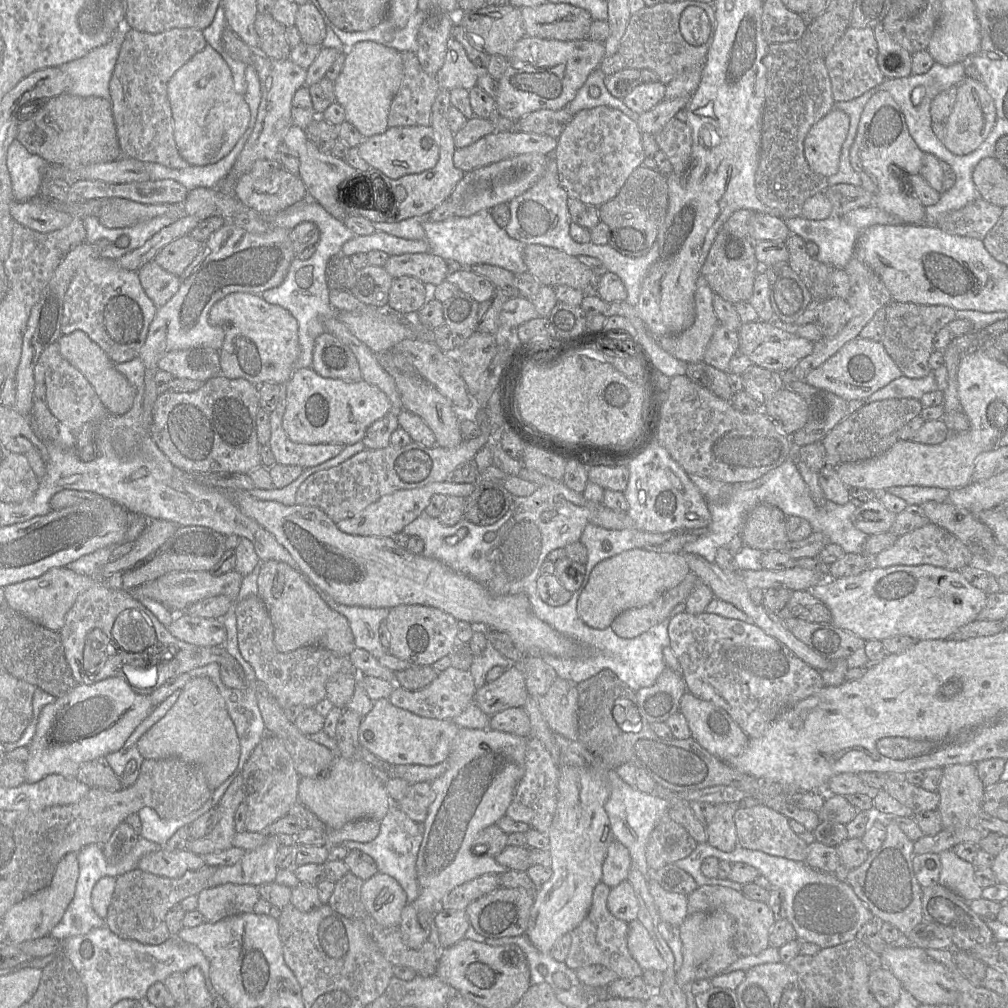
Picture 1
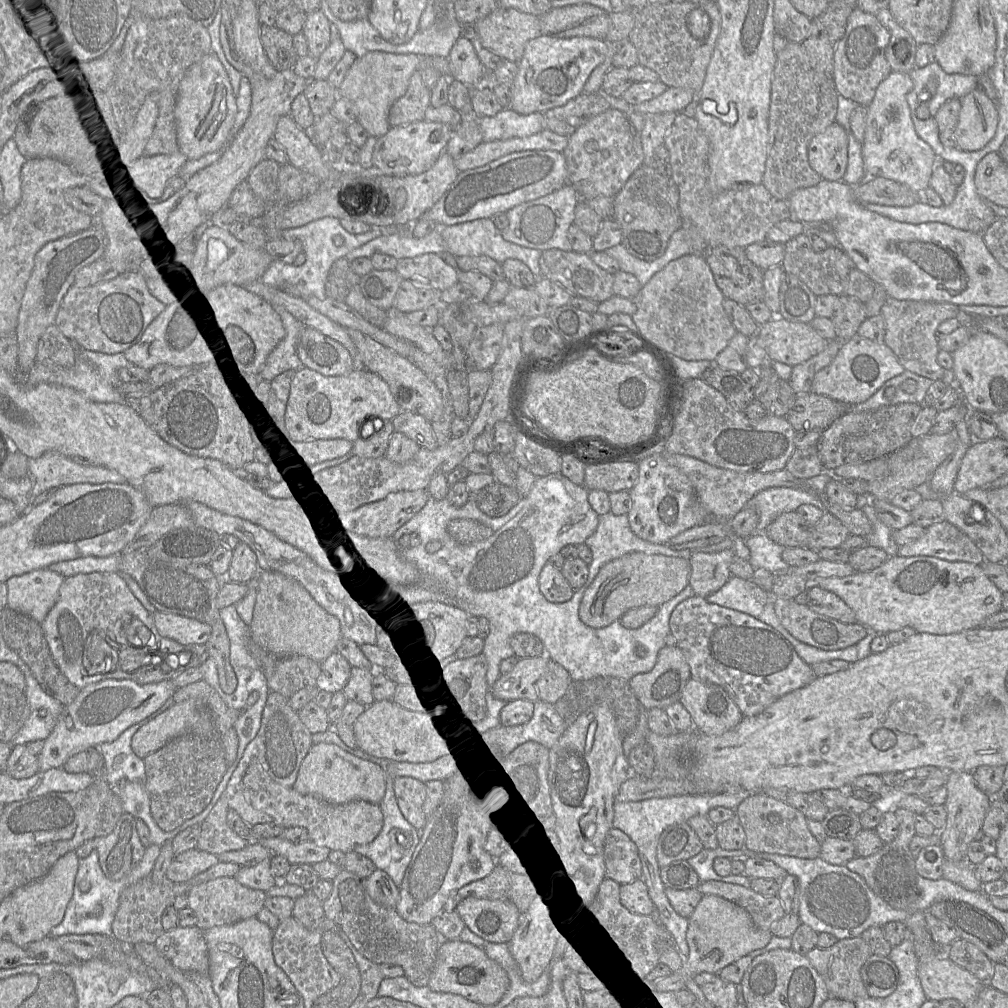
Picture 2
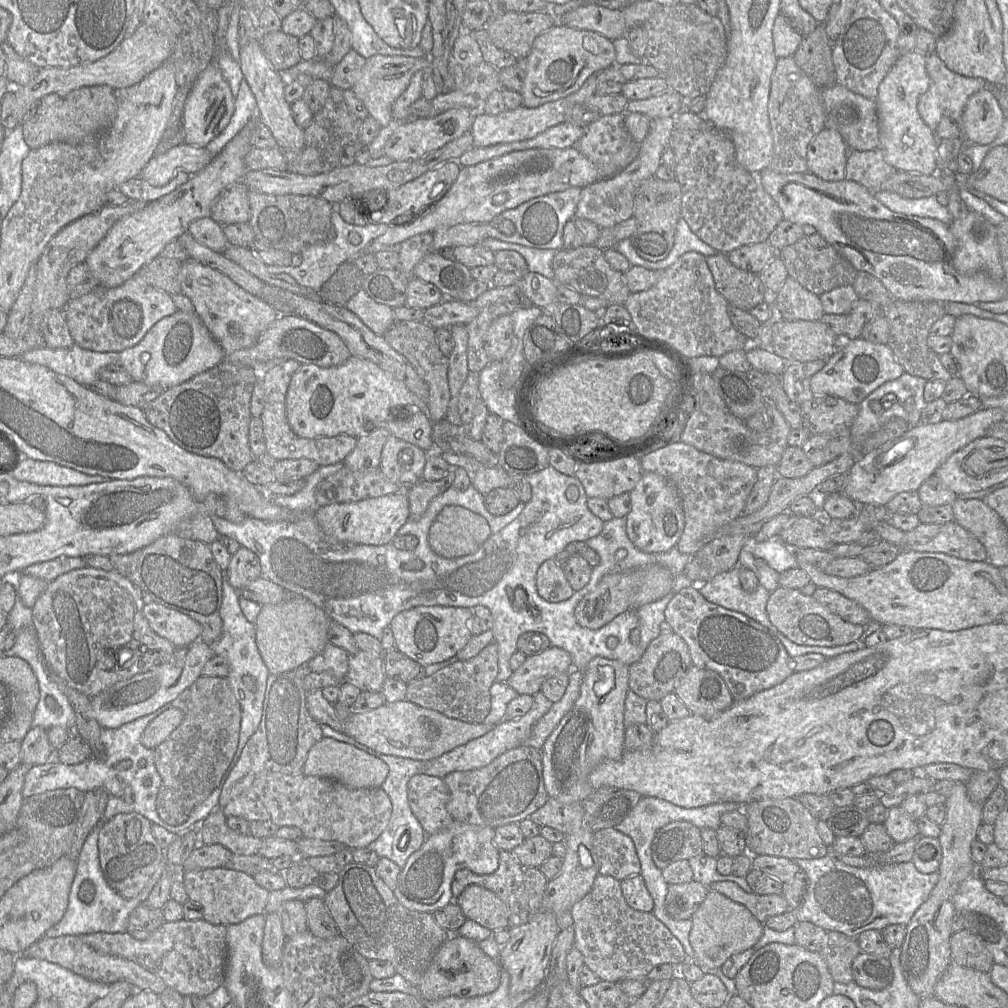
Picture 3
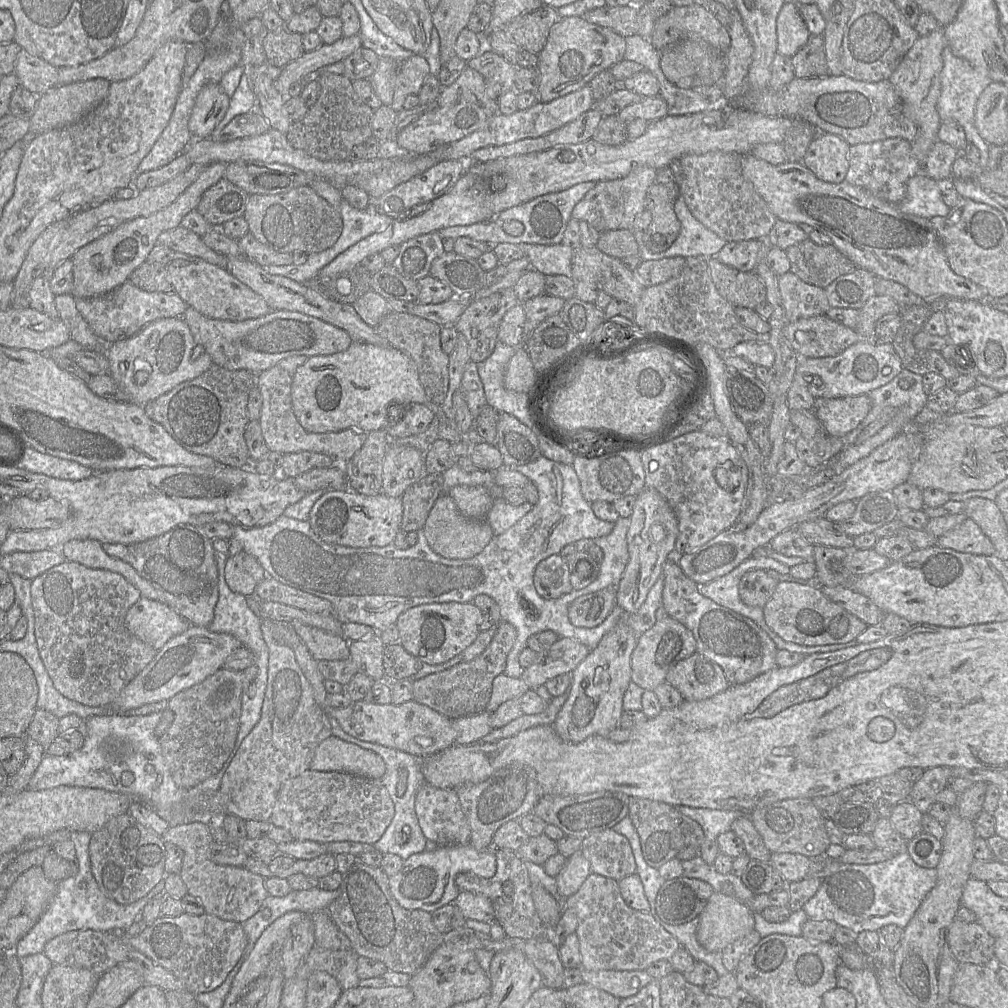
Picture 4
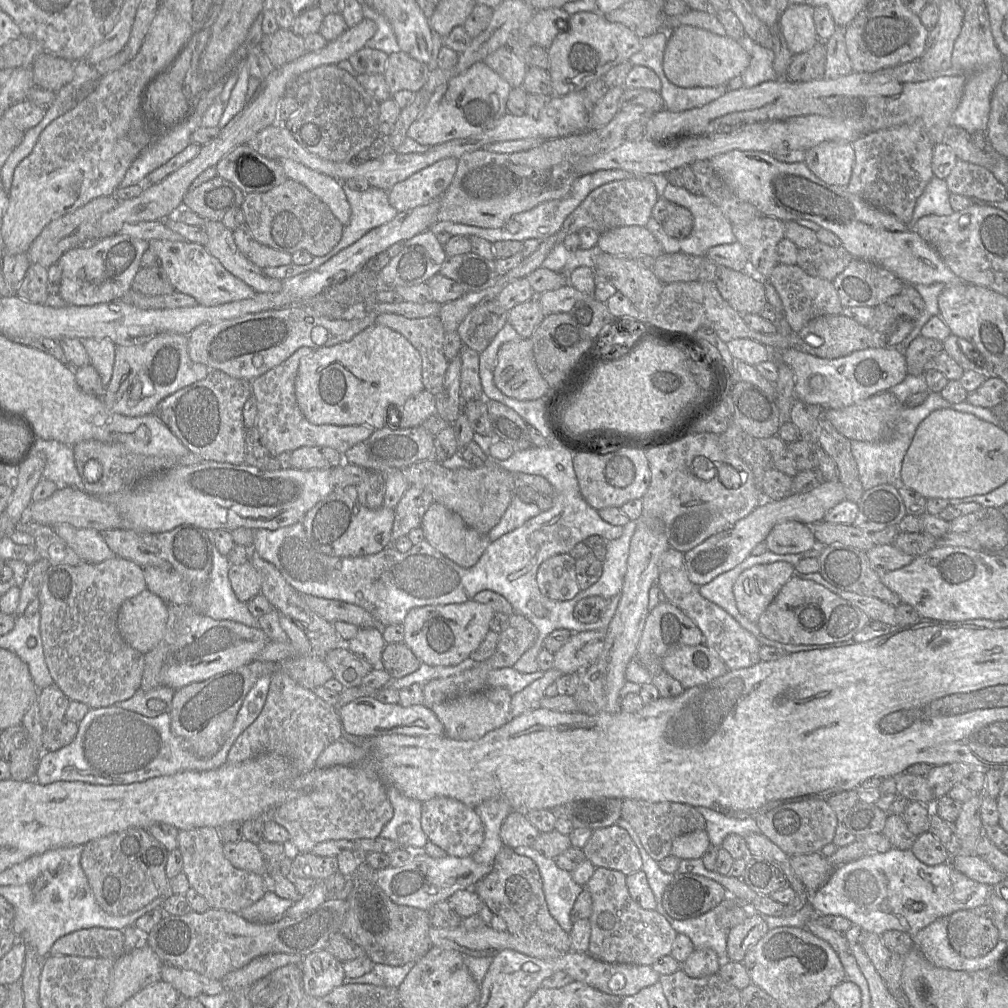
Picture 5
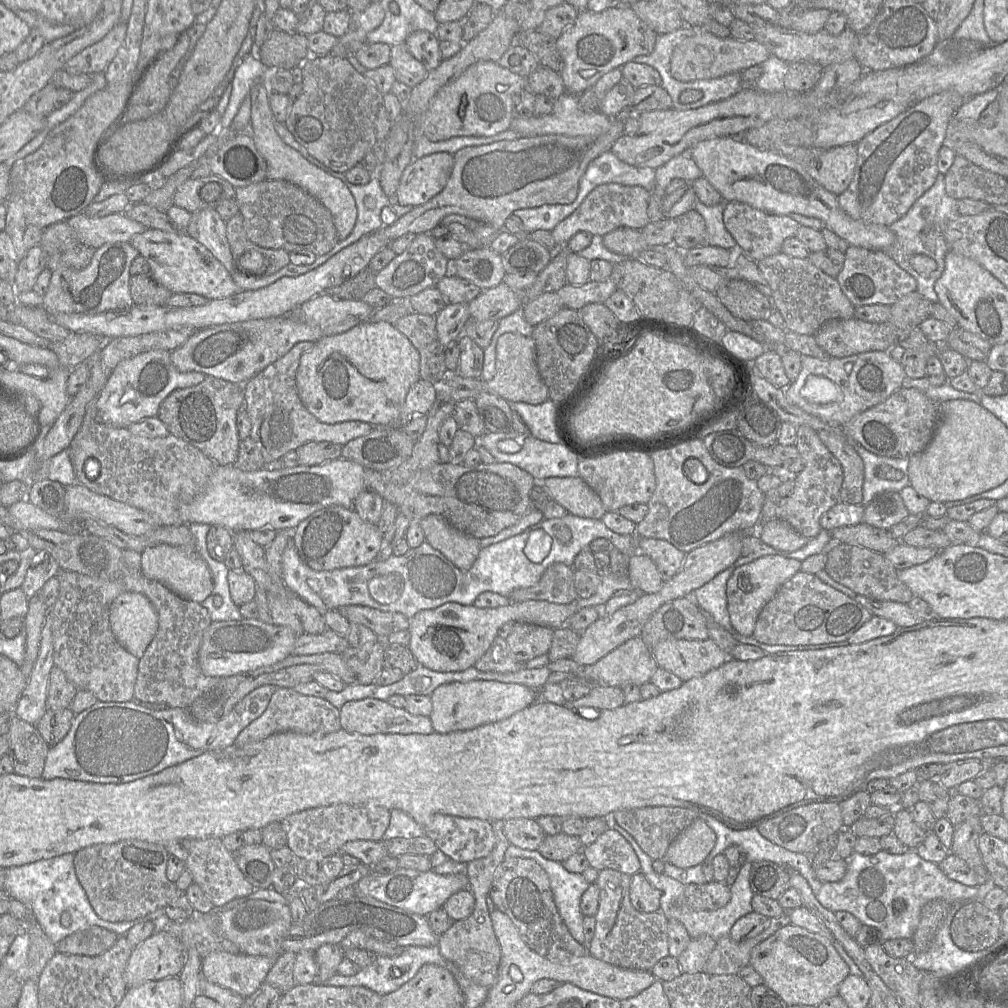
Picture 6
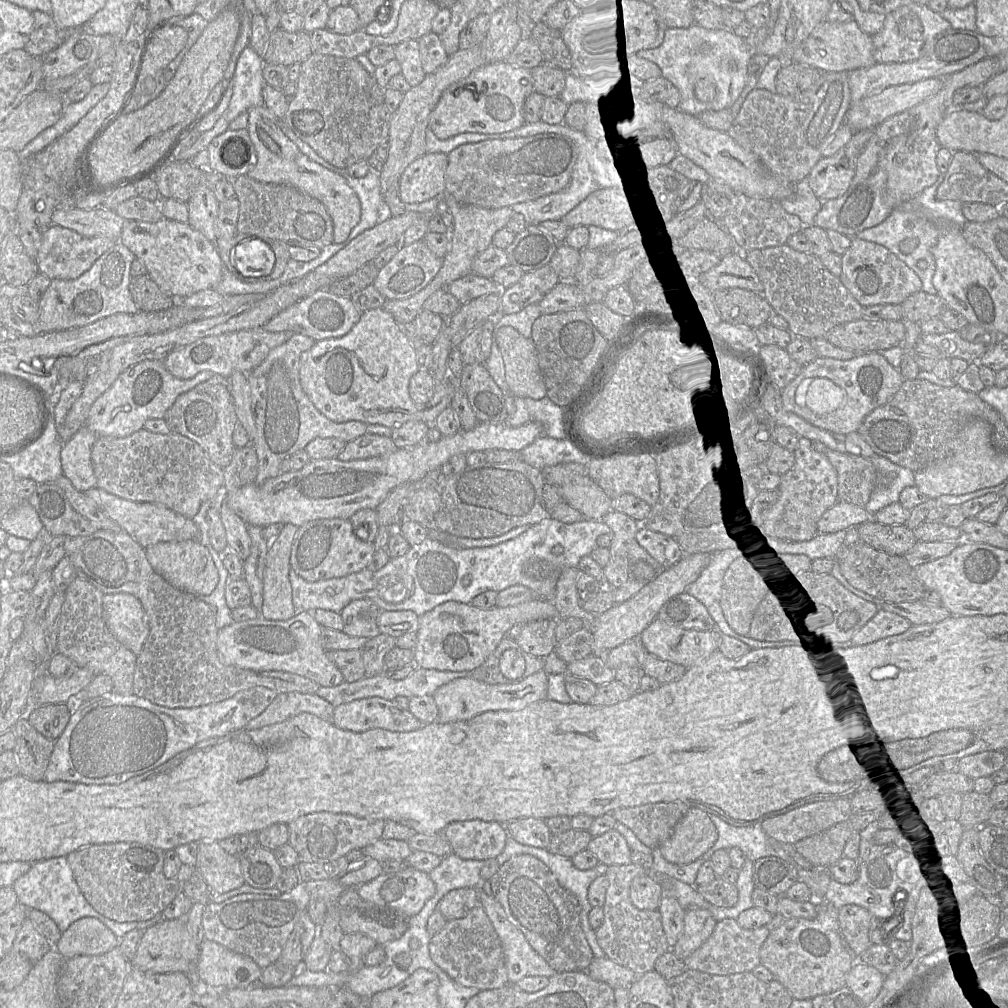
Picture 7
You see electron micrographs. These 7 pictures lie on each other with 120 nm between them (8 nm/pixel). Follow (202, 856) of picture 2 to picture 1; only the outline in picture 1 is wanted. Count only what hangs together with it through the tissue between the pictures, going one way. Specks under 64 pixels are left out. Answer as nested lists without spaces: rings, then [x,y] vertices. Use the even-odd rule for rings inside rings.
[[[164,847],[144,855],[138,862],[138,868],[155,875],[168,878],[180,878],[187,871],[196,871],[206,863],[202,856],[187,848],[168,851]]]

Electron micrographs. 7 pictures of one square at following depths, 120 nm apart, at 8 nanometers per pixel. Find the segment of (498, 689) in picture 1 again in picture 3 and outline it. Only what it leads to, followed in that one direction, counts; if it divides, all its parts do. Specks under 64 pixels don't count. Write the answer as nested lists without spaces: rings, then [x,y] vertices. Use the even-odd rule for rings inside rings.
[[[551,646],[540,654],[527,657],[506,683],[518,695],[534,696],[546,680],[571,670],[570,655],[561,648]]]

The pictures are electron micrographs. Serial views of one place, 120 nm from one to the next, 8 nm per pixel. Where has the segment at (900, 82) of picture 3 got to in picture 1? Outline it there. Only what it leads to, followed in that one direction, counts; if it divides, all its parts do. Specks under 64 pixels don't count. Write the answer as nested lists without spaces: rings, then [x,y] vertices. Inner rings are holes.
[[[888,91],[875,93],[866,103],[861,114],[856,137],[850,148],[850,163],[860,176],[861,186],[872,195],[872,205],[897,216],[902,220],[902,224],[925,224],[925,207],[916,196],[907,191],[907,186],[902,182],[905,175],[920,174],[924,154],[911,137],[904,115],[891,94]]]

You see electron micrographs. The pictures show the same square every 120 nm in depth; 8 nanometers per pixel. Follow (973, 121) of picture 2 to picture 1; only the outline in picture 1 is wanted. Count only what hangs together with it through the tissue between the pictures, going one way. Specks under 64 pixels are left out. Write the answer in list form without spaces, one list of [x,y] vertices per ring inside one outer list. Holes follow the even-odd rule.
[[[966,77],[957,86],[953,110],[945,121],[944,146],[955,155],[967,155],[976,150],[987,138],[996,122],[994,101],[982,81]]]

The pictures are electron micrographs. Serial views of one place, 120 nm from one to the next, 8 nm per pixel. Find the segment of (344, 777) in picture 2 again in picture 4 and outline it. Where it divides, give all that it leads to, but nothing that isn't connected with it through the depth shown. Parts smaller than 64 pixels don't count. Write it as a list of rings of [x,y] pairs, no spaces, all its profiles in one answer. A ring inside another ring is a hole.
[[[332,735],[317,747],[310,770],[345,772],[370,779],[381,779],[386,765],[383,758],[374,751]]]

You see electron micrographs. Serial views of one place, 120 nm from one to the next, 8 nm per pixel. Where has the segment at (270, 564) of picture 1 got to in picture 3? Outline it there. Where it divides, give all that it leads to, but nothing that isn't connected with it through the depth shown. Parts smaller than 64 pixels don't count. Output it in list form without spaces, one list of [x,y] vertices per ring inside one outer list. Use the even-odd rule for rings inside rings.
[[[290,595],[279,604],[262,605],[255,622],[256,645],[269,673],[286,673],[294,671],[300,666],[307,665],[329,643],[328,631],[332,622],[332,619],[322,609],[297,595]]]

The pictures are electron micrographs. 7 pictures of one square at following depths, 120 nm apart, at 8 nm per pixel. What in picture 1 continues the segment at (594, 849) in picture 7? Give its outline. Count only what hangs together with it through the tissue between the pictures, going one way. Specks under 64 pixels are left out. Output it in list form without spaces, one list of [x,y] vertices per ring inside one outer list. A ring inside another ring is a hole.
[[[613,840],[607,850],[606,858],[602,866],[602,882],[610,888],[627,880],[632,859],[630,852],[618,840]]]

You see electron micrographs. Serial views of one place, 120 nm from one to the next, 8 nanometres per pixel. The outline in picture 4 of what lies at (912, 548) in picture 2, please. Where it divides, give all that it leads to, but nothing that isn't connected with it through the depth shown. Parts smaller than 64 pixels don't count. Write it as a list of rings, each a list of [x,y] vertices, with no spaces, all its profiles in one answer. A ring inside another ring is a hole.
[[[967,518],[961,524],[937,538],[936,546],[950,548],[962,553],[994,555],[994,546],[980,527]]]

